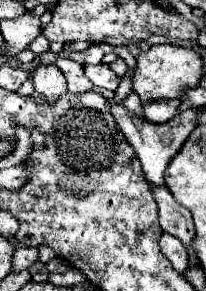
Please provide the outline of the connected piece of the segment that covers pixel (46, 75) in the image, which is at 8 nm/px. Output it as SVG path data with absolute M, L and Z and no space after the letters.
M41 65L39 69L35 69L33 85L35 91L39 91L47 101L57 101L57 97L67 91L63 73L55 65Z

